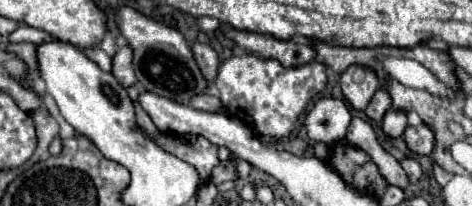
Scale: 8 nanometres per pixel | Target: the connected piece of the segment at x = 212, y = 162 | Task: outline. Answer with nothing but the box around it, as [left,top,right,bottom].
[154,134,220,184]

